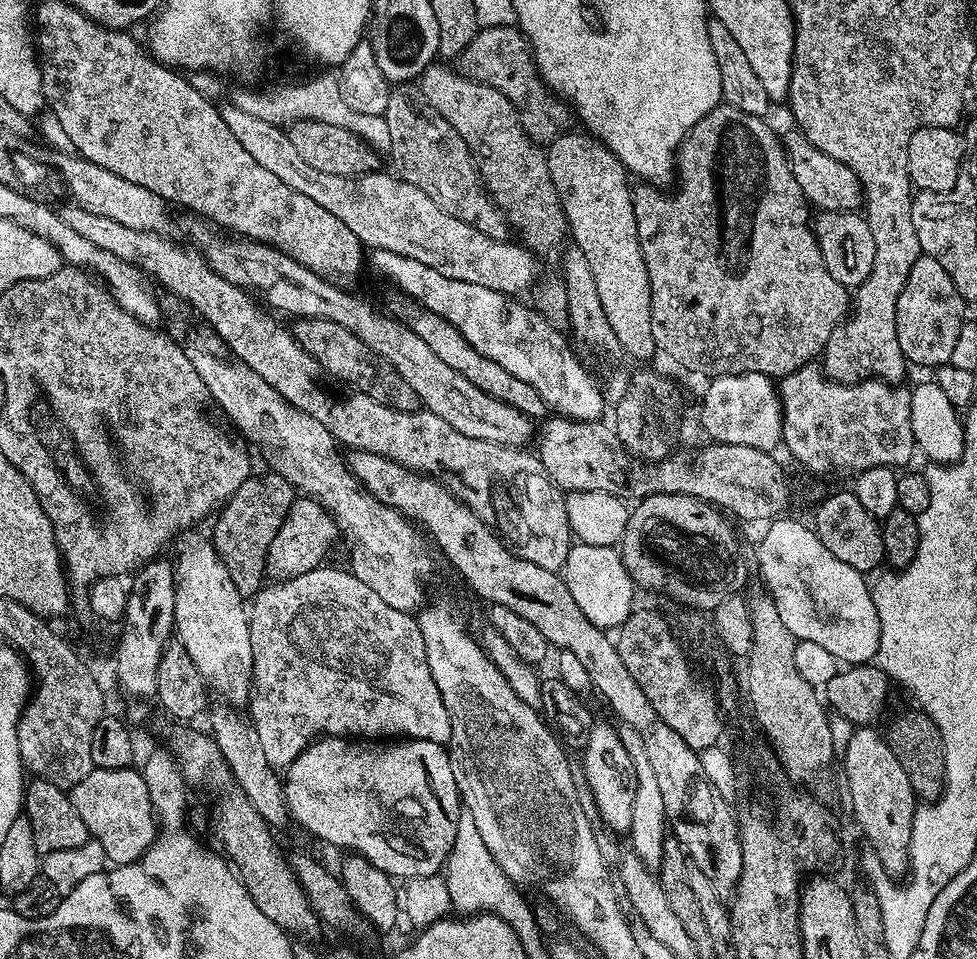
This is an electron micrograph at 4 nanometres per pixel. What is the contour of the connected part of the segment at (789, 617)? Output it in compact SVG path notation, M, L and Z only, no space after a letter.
M783 520L769 523L765 527L769 528L765 530L764 537L760 540L760 576L764 579L763 587L778 606L778 614L782 617L782 622L786 622L786 630L790 630L797 640L809 640L818 646L823 646L825 650L830 650L830 654L834 654L837 661L843 662L845 665L851 666L875 661L876 651L880 645L880 623L878 622L878 610L872 601L872 589L869 581L864 581L867 580L865 573L854 570L854 566L846 566L846 562L838 562L838 558L834 558L834 554L830 554L830 550L826 550L826 546L822 546L822 542L809 525L807 528L800 520Z

